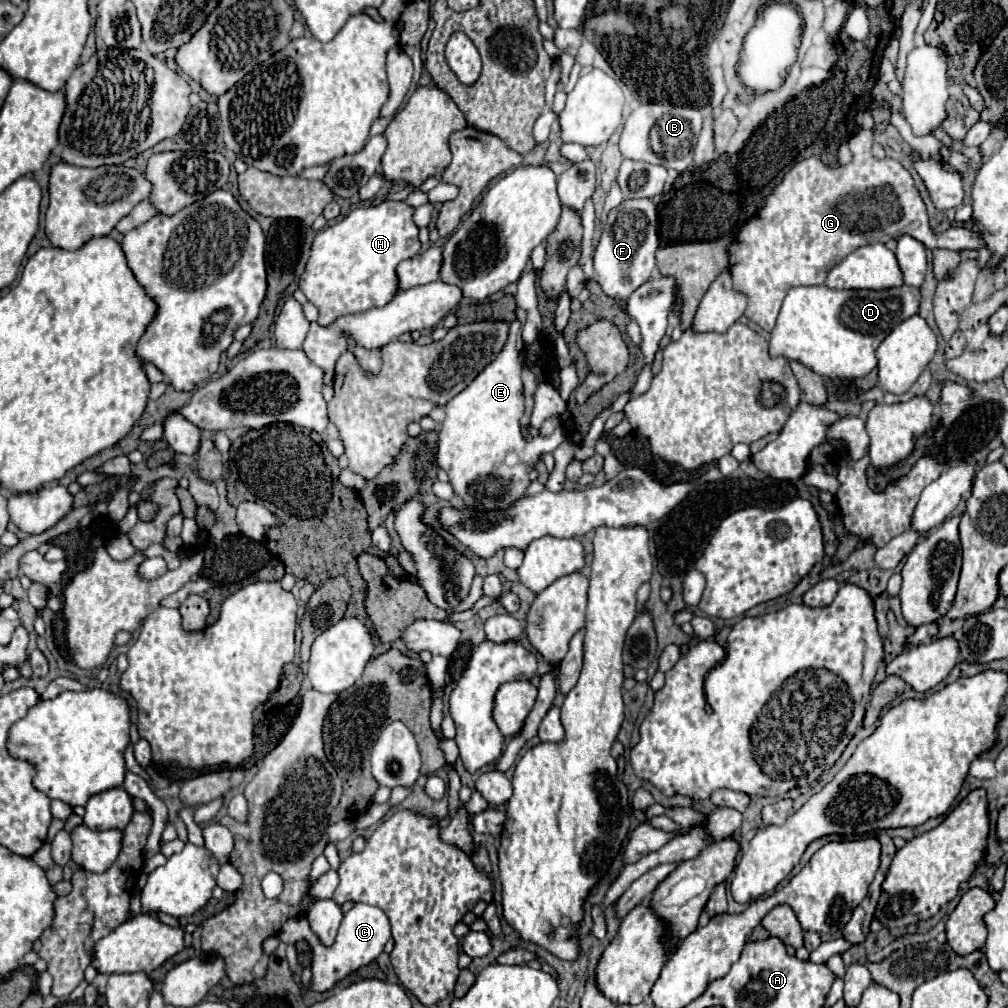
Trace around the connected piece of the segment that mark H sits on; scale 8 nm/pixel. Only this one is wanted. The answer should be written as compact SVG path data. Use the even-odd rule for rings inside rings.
M384 200L378 206L360 206L354 208L344 220L320 230L316 234L316 240L312 244L312 254L306 264L306 272L300 276L300 290L306 294L306 298L318 308L318 324L326 326L334 322L334 318L342 314L354 314L364 312L374 306L384 306L390 302L398 288L396 278L396 266L412 258L420 252L420 240L418 240L418 226L412 220L414 208L406 202L396 200Z

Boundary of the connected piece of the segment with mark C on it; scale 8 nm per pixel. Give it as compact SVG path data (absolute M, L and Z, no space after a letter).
M354 904L346 914L344 920L340 924L336 942L332 944L332 948L324 948L318 940L314 940L314 948L312 948L312 990L316 992L324 992L330 990L338 980L342 980L344 976L348 976L350 972L358 970L360 966L370 964L372 960L376 960L382 950L384 944L390 940L390 920L388 916L370 904Z

